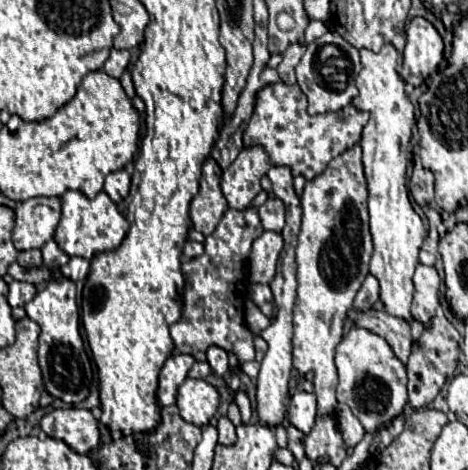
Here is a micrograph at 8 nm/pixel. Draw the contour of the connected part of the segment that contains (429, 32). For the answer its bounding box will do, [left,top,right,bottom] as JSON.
[399,18,443,86]

